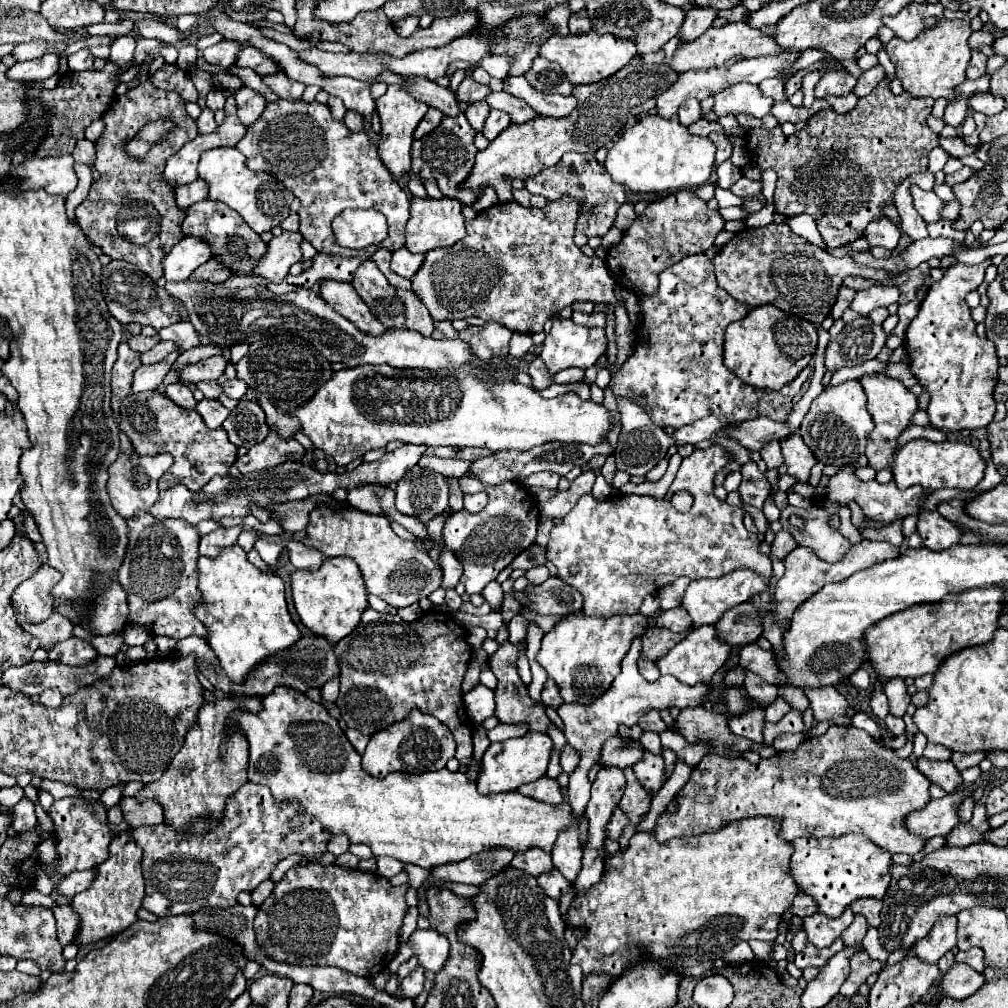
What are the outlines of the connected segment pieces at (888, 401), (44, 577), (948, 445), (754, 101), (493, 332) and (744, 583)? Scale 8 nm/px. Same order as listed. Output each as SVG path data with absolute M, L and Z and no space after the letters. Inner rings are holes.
M865 374L865 376L861 376L859 382L867 394L867 410L875 424L873 432L867 438L865 456L867 456L871 468L881 470L893 462L893 448L895 448L901 432L907 426L911 426L911 416L917 412L917 398L899 380L889 378L885 374Z
M49 564L39 566L27 580L23 580L13 590L13 604L23 612L33 624L47 620L53 614L53 594L51 588L61 580L61 574Z
M917 438L907 442L895 456L893 462L893 476L901 490L909 486L923 486L927 490L939 490L939 488L959 488L959 490L973 490L981 480L985 472L985 462L979 456L977 448L965 442L931 442L925 438Z
M739 82L727 90L723 90L721 94L715 96L715 114L723 116L723 114L751 114L757 118L763 118L765 114L769 114L771 106L775 100L767 98L761 94L759 86L755 84L747 84L747 82Z
M487 322L485 326L467 326L459 332L459 338L471 348L473 354L477 354L481 360L491 360L495 356L503 358L509 354L509 340L511 330L503 324Z
M737 568L721 578L715 578L715 580L693 580L683 596L683 608L691 614L695 628L705 626L705 624L717 624L729 608L733 608L735 604L747 602L755 594L761 594L765 588L767 588L767 584L759 574L755 574L750 569L741 568L739 570Z

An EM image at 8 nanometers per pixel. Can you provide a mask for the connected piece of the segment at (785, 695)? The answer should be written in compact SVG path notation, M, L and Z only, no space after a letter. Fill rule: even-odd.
M781 686L779 688L779 696L791 706L791 708L797 708L797 710L807 710L809 708L809 700L805 698L805 694L803 694L803 690L801 688L797 688L797 686Z

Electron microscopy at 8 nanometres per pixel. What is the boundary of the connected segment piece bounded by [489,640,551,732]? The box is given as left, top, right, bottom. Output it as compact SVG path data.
M507 640L507 642L501 644L501 648L489 658L491 670L493 670L493 674L495 674L497 680L499 680L499 686L497 686L497 690L495 690L495 702L497 702L495 716L497 716L499 722L503 722L503 724L521 724L521 722L527 722L531 732L545 732L547 726L551 726L551 720L545 716L545 706L531 702L531 698L529 698L529 694L527 694L527 688L525 688L525 684L521 682L521 676L519 676L519 672L517 672L517 658L519 658L519 652L521 652L523 648L525 648L525 642L521 642L521 644L511 644L511 642Z

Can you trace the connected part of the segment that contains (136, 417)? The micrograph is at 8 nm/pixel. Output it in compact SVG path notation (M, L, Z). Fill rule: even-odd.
M143 392L129 394L121 402L121 418L119 426L129 436L133 450L137 454L159 454L169 452L177 462L183 462L183 476L175 476L171 472L163 474L159 480L161 488L171 488L183 482L189 490L201 490L213 476L227 476L229 468L237 460L237 446L229 442L227 432L223 428L209 430L199 416L197 410L185 410L159 392Z

